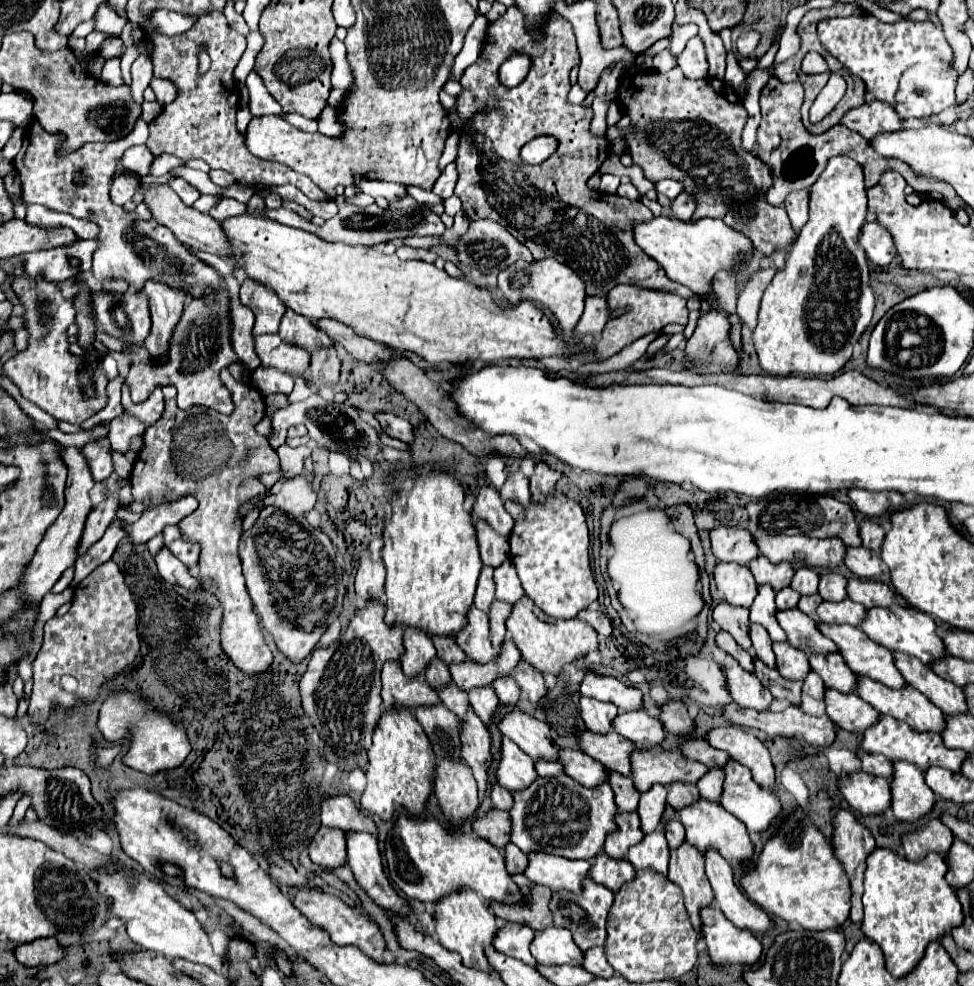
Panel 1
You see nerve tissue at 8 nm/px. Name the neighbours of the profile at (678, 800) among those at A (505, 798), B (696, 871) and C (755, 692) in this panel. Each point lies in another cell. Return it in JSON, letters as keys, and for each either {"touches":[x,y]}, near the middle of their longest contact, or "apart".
{"A":"apart","B":"apart","C":"apart"}

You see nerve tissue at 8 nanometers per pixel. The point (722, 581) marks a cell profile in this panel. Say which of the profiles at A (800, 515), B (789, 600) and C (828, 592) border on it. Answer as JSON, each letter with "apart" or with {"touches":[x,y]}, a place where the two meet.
{"A":"apart","B":"apart","C":"apart"}

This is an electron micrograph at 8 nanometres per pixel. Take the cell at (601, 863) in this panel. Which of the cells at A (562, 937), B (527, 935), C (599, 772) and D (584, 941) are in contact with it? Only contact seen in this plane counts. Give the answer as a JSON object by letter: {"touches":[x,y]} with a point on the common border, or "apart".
{"A":"apart","B":"apart","C":"apart","D":{"touches":[602,884]}}

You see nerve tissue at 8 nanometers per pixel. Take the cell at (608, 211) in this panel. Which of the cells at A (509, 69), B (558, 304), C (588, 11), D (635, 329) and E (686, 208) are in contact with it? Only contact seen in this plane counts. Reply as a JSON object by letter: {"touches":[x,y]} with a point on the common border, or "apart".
{"A":{"touches":[506,60]},"B":{"touches":[566,266]},"C":{"touches":[573,33]},"D":{"touches":[646,288]},"E":"apart"}

